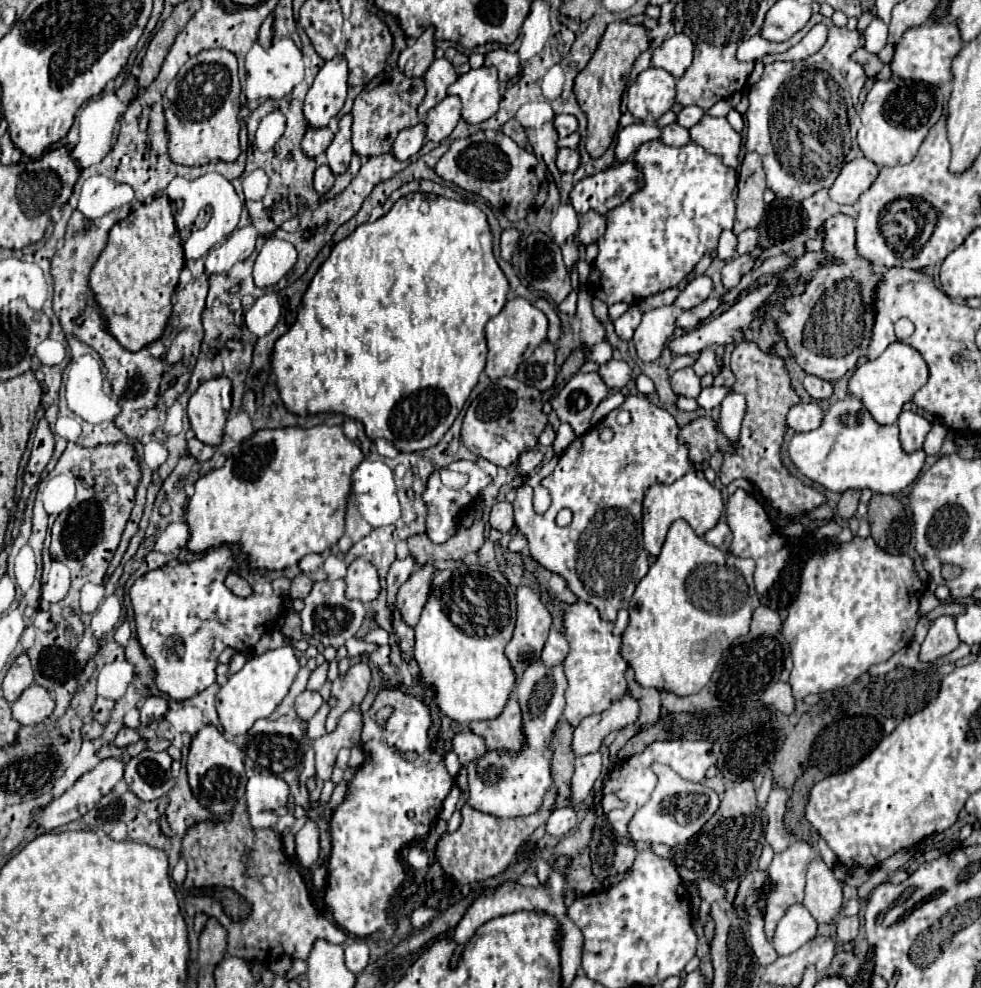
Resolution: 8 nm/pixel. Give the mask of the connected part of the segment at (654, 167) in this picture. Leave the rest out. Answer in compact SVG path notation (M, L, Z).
M649 140L637 148L633 164L641 168L643 186L623 204L605 214L607 232L597 240L599 254L591 264L587 284L589 294L603 300L605 304L635 304L635 300L677 286L683 276L687 276L691 268L703 258L705 252L717 250L719 234L723 230L731 230L735 222L735 202L731 196L733 188L737 186L737 172L723 166L719 158L707 154L701 146L689 142L681 148L673 148L659 140Z

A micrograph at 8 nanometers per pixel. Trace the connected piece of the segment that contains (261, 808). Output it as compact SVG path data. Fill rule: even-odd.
M255 774L247 782L247 810L253 828L275 828L279 812L287 804L289 786L285 780L269 774Z

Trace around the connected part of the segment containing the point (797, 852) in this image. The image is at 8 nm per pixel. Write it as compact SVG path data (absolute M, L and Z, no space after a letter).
M793 842L785 852L775 854L775 858L773 858L773 862L771 862L769 870L767 870L767 874L769 874L771 882L773 882L773 888L771 888L771 892L767 894L767 898L765 898L765 900L767 900L767 910L765 910L765 934L769 936L769 940L771 940L771 936L773 936L773 930L775 930L777 922L779 922L779 918L785 914L785 910L787 910L793 902L801 902L801 900L803 900L803 882L805 882L807 862L811 862L811 858L815 858L815 850L813 850L811 844L803 844L803 842Z

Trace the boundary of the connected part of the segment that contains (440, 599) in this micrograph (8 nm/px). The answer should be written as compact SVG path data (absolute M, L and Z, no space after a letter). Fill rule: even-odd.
M471 564L463 568L441 568L435 574L437 578L421 612L421 620L413 628L413 658L419 666L419 684L423 688L433 688L433 698L439 710L463 726L475 720L495 718L499 716L499 710L503 710L509 692L515 686L515 674L503 654L503 648L511 640L515 628L515 588L507 582L503 572L483 568L481 564Z

